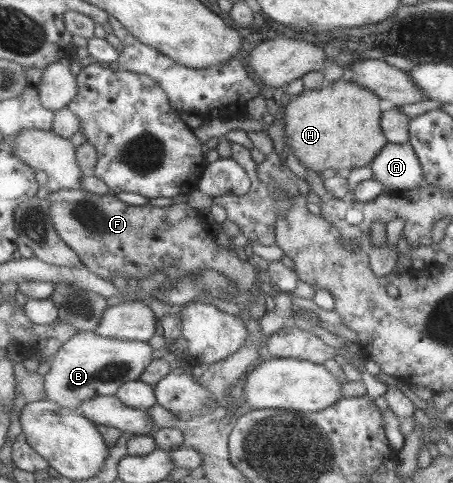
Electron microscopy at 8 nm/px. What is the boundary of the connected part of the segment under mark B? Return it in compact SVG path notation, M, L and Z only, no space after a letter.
M96 331L77 333L50 361L50 371L45 376L47 399L78 410L80 404L90 398L116 395L121 385L141 378L153 362L153 350L145 341L107 338Z

